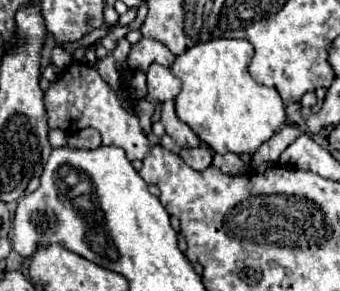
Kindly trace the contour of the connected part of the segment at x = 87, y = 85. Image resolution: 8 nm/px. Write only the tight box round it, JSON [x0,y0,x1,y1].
[44,62,150,160]

